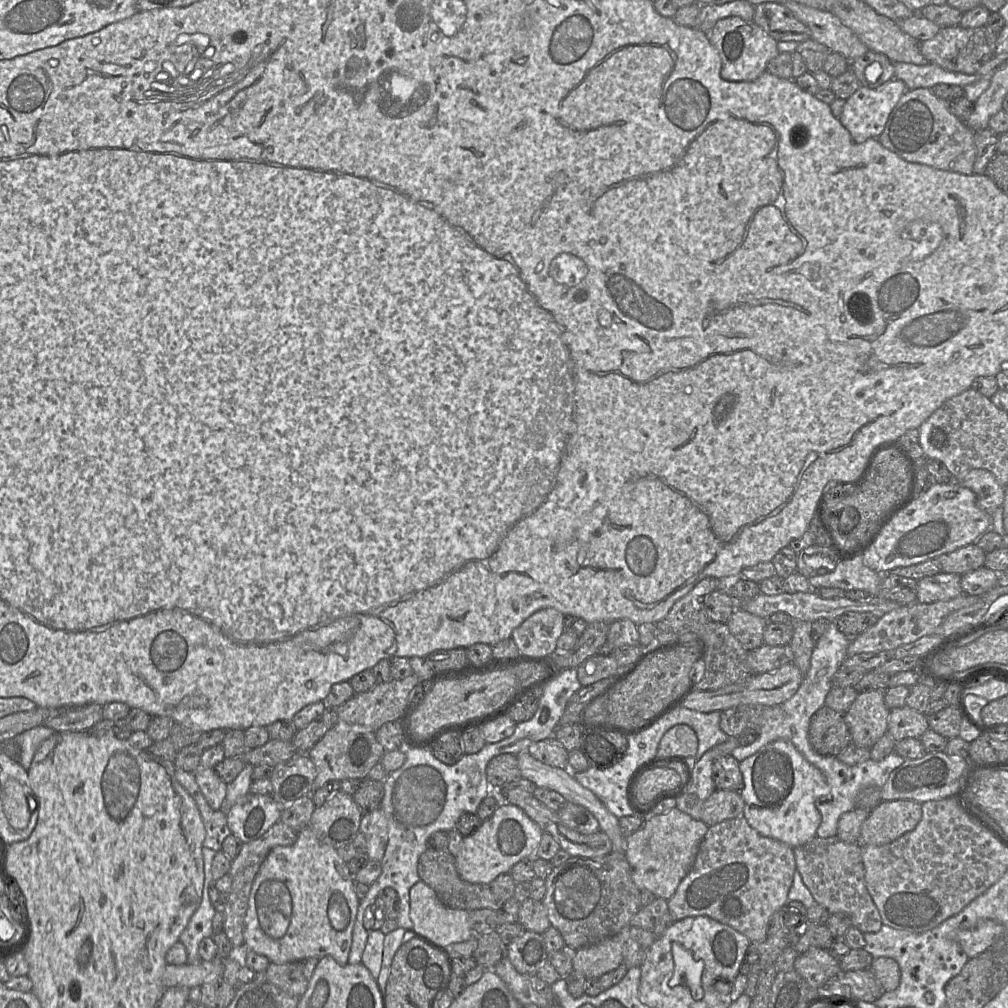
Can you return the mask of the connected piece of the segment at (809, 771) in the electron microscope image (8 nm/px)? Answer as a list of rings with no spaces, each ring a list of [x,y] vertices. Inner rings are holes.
[[[783,739],[768,743],[755,754],[739,762],[743,777],[740,795],[744,801],[743,816],[763,836],[794,848],[816,836],[821,814],[815,801],[828,792],[824,774]]]

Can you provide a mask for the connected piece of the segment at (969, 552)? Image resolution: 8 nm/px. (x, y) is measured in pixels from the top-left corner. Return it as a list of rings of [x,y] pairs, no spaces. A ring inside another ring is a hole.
[[[972,543],[937,557],[940,572],[963,575],[984,566],[986,553]]]

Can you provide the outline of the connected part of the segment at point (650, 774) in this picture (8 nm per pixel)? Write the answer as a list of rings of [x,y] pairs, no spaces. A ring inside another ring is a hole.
[[[655,768],[645,772],[638,780],[634,798],[638,805],[649,803],[657,794],[675,789],[681,781],[680,775],[669,768]]]

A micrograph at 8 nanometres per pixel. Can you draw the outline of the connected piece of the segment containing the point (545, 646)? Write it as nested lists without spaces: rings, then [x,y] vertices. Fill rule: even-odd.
[[[554,608],[534,612],[518,627],[511,638],[519,649],[519,659],[544,660],[553,654],[564,631],[564,615]]]

